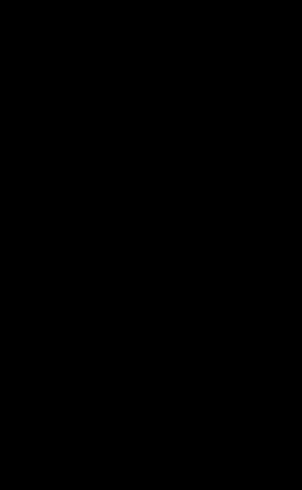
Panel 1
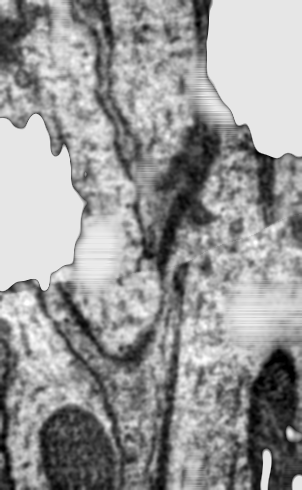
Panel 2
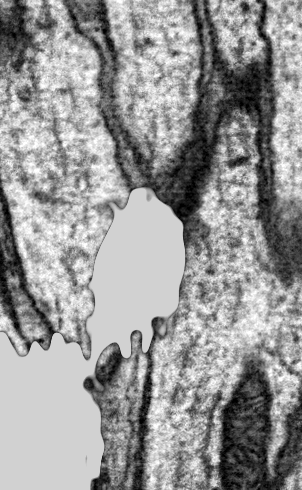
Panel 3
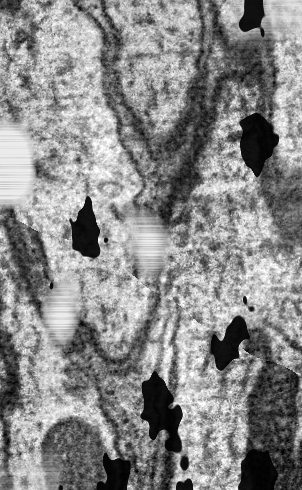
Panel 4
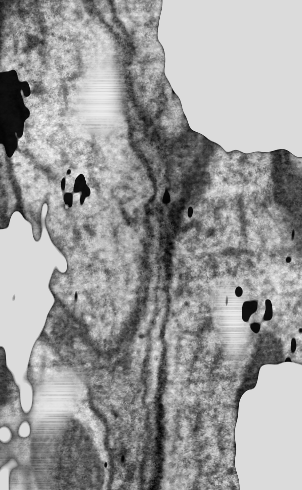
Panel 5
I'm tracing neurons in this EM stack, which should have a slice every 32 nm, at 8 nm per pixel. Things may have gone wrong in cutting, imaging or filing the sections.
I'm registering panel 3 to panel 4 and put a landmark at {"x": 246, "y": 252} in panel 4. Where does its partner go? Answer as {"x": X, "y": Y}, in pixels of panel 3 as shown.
{"x": 244, "y": 276}

